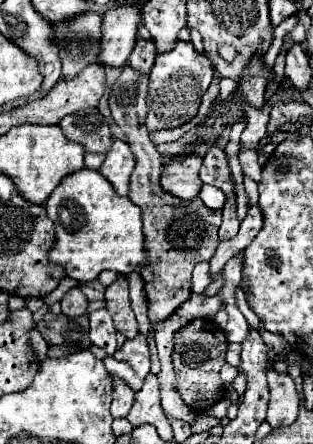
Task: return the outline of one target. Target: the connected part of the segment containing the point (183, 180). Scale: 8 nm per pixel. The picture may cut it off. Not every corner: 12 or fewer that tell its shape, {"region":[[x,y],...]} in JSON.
{"region":[[201,157],[163,165],[163,191],[193,199],[201,191]]}

